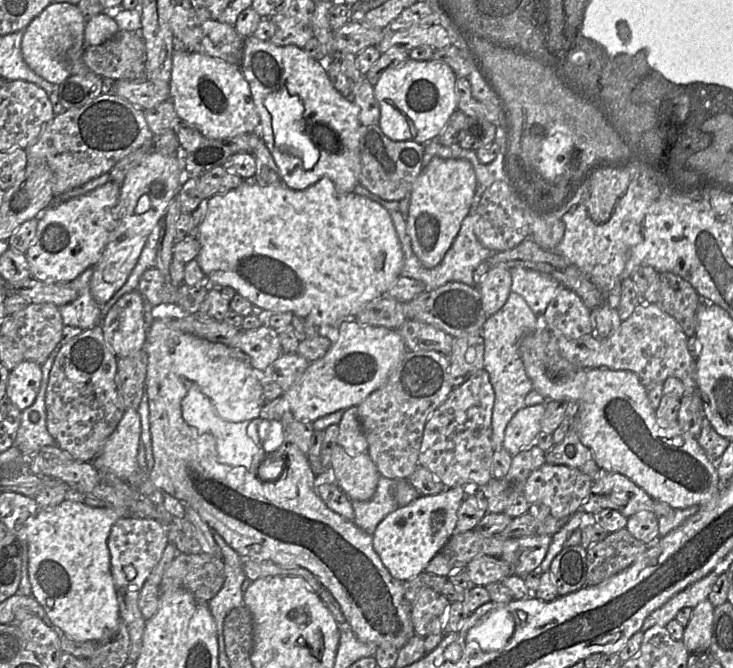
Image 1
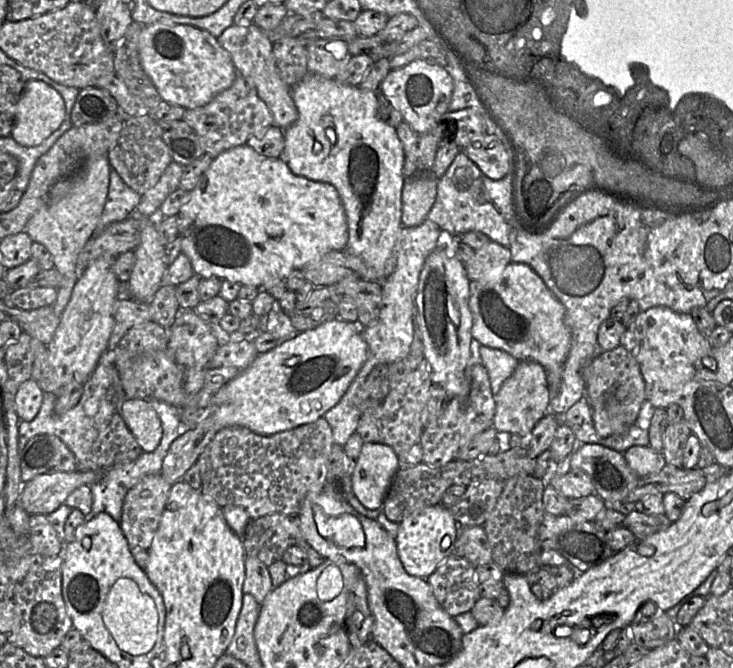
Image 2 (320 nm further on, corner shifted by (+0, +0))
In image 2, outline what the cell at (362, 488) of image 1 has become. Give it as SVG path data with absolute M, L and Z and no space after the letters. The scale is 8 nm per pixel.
M363 443L351 474L353 494L367 509L383 508L384 500L398 470L398 455L390 446Z

